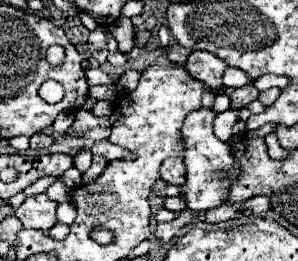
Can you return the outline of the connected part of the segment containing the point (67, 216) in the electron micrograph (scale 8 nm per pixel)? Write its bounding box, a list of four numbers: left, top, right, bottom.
[57,203,77,225]

